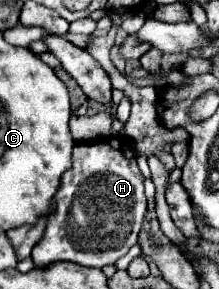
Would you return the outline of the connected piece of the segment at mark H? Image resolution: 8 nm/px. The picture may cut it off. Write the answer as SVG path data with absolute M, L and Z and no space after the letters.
M108 137L96 143L76 143L72 151L72 167L62 175L60 187L54 195L54 211L50 211L44 237L34 245L34 267L46 267L54 261L74 261L84 267L114 265L138 241L142 221L146 215L144 175L138 169L136 153L124 137Z

